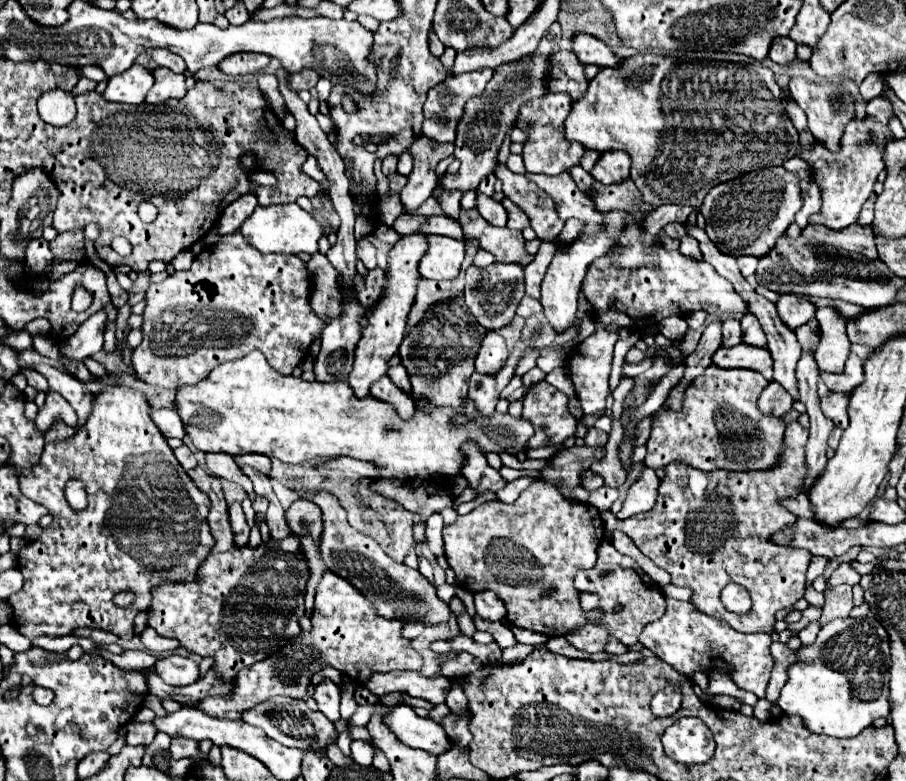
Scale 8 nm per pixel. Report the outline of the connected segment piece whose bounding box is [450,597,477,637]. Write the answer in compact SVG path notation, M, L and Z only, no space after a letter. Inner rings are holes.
M454 597L450 603L450 607L455 614L456 621L461 632L464 635L472 637L477 629L472 618L468 615L465 608L463 607L460 599Z

